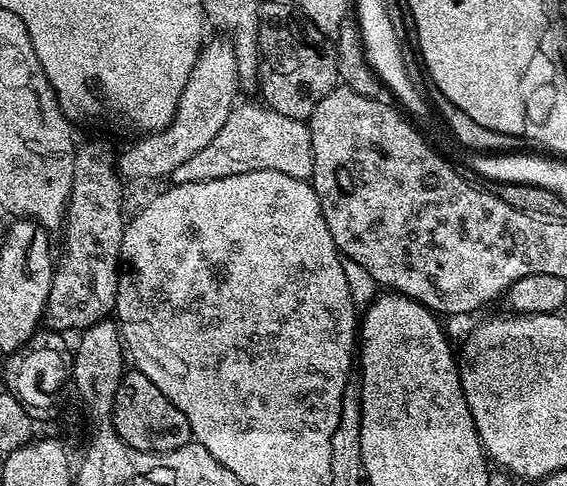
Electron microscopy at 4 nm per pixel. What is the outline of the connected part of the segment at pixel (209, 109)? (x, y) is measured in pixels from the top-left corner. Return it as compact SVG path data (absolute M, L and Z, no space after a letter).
M208 37L204 41L203 48L199 51L197 60L193 64L193 72L189 72L189 80L185 80L181 100L177 100L175 115L169 125L163 130L156 130L154 134L136 137L134 139L136 142L123 155L118 155L117 170L124 179L132 178L135 182L141 181L142 178L170 179L172 172L181 168L181 164L185 164L185 160L189 160L197 152L201 152L201 148L205 148L205 144L209 144L209 140L213 140L213 136L217 136L217 132L221 132L225 120L229 120L231 111L237 105L235 97L241 94L241 83L237 76L237 56L233 56L233 44L230 38L215 37L219 38Z

